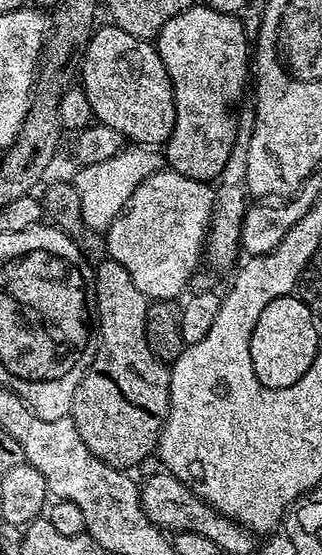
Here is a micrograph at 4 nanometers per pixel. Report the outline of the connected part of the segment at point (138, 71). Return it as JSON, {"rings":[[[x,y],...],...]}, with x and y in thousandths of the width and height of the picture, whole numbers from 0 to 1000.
{"rings":[[[351,43],[329,45],[311,45],[252,90],[252,105],[258,97],[252,157],[273,175],[292,218],[376,238],[398,258],[447,267],[503,265],[525,252],[543,222],[543,182],[525,130],[512,130],[512,115],[491,88],[460,70],[401,65],[401,58]]]}

